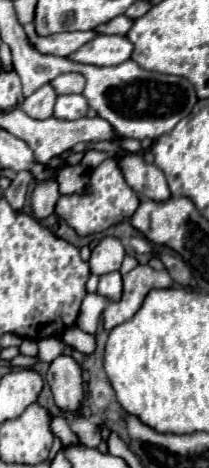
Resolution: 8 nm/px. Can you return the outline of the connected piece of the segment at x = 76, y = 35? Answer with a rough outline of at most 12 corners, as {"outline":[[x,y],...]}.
{"outline":[[26,24],[28,42],[40,54],[68,56],[96,32],[60,32],[38,36]]}

